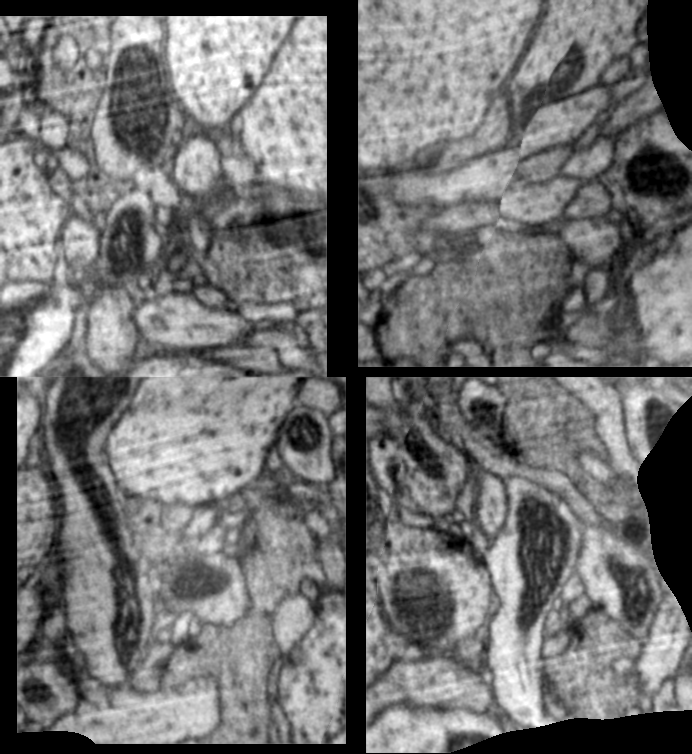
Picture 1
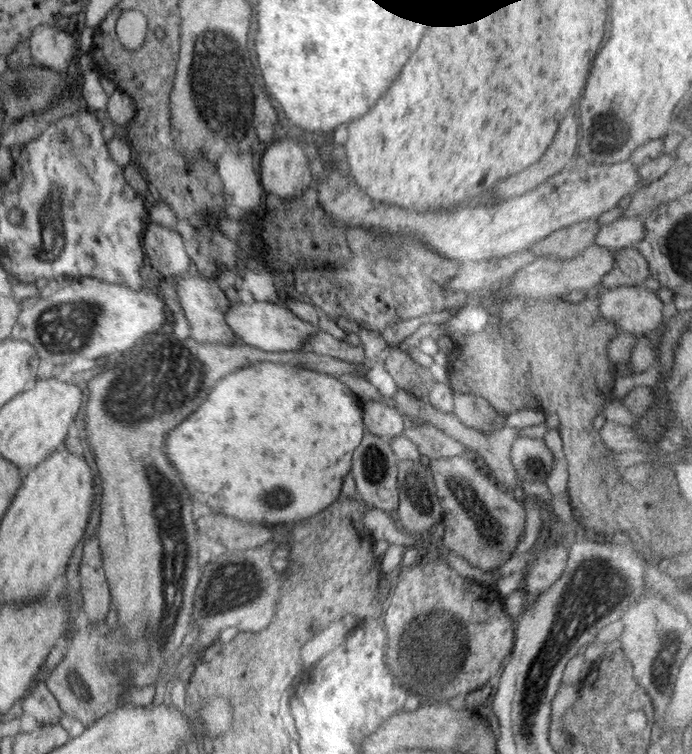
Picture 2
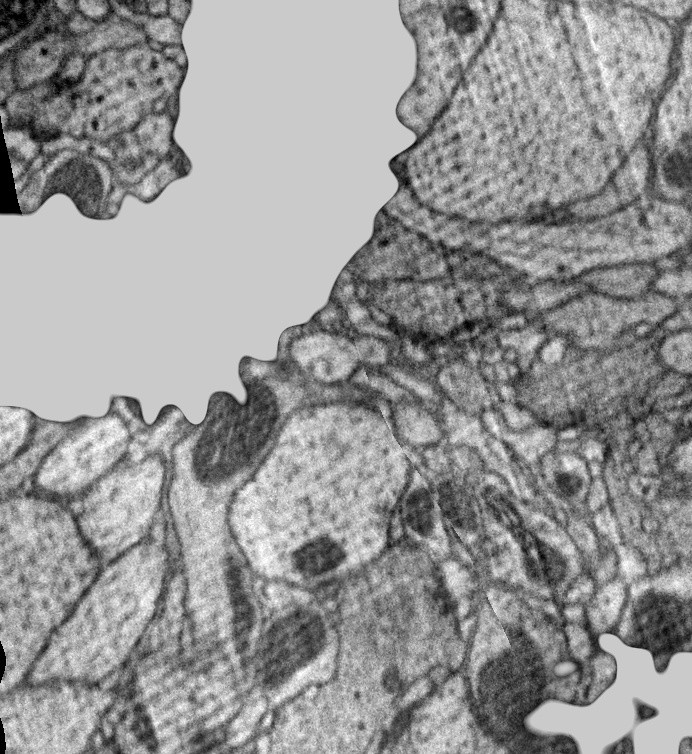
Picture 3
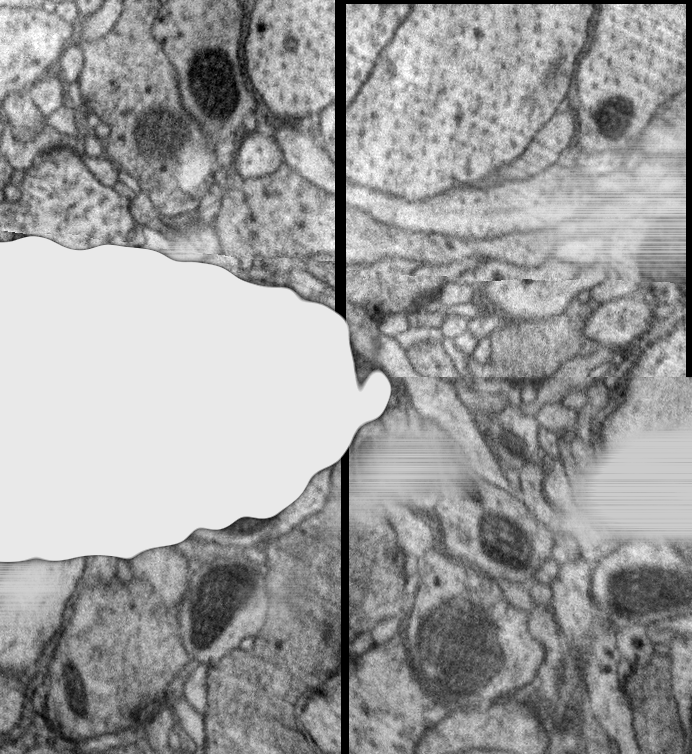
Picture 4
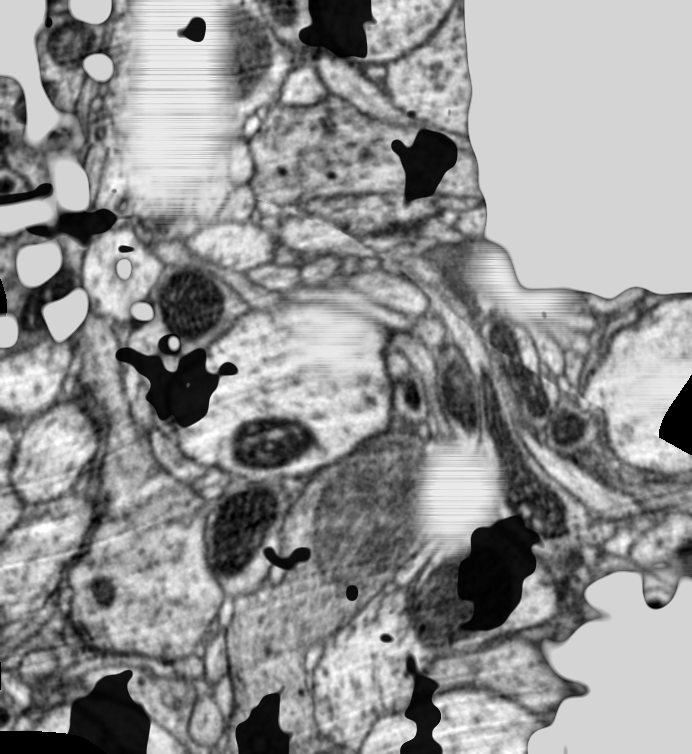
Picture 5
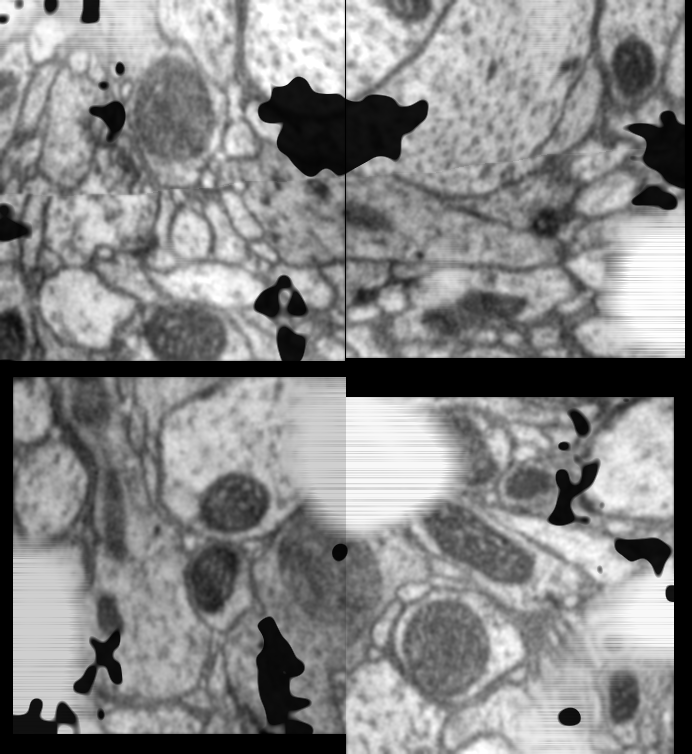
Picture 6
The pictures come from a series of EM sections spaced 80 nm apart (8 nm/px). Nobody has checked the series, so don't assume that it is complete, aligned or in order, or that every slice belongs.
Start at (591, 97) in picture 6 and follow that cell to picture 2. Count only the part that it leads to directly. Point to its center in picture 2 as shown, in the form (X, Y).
(561, 154)

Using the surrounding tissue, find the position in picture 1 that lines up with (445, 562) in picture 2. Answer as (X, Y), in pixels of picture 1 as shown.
(409, 512)

